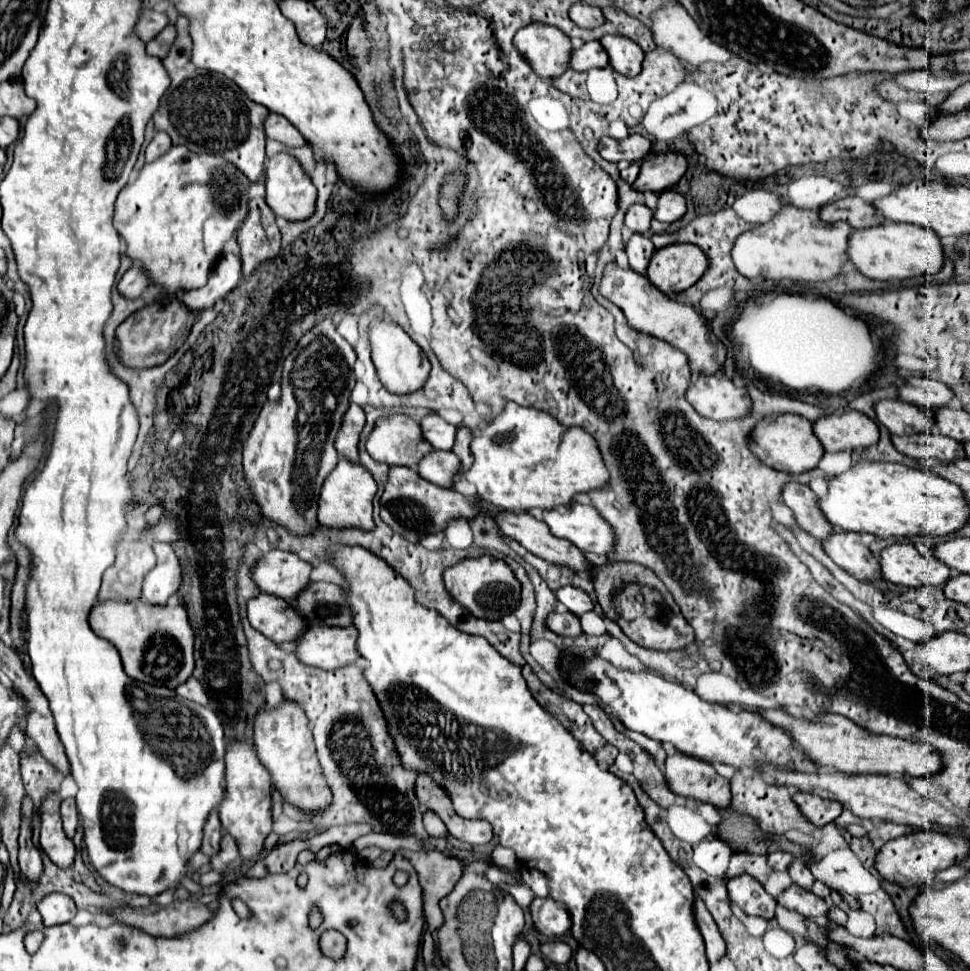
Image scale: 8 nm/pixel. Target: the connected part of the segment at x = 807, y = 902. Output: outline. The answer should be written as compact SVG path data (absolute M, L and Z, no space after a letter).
M791 885L787 887L779 897L777 903L783 905L785 909L797 911L809 919L819 919L819 915L827 915L827 903L823 899L819 899L817 895L813 895L811 891L805 891L799 885Z

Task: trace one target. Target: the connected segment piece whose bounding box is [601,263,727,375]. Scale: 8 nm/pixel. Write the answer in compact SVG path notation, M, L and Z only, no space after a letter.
M609 263L601 281L601 293L617 307L621 307L633 329L663 339L683 351L689 359L689 369L693 373L713 375L717 371L723 371L727 347L713 335L713 331L709 329L709 321L699 315L691 305L679 303L655 289L645 275L639 275L635 271L623 271L617 267L617 263Z

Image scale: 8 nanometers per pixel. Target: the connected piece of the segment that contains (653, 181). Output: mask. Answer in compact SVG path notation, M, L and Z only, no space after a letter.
M679 153L649 155L641 165L641 173L633 183L633 189L641 193L645 191L661 193L673 187L685 175L685 171L687 171L687 161Z

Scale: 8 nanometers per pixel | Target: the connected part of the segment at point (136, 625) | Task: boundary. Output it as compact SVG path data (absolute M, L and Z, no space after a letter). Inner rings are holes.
M103 601L93 607L93 613L89 615L89 625L99 637L111 641L117 647L123 667L125 667L125 673L131 679L175 689L177 685L185 683L191 677L193 667L195 667L195 657L193 657L195 633L187 621L187 611L177 601L171 601L169 605L163 605L163 607L159 607L159 605L147 605L147 609L143 609L143 607L145 607L143 601L135 601L135 603ZM155 637L163 637L163 639L173 641L175 647L179 647L181 655L179 655L179 661L173 663L175 667L167 665L167 667L161 667L161 671L145 673L145 651L149 649L149 645Z

